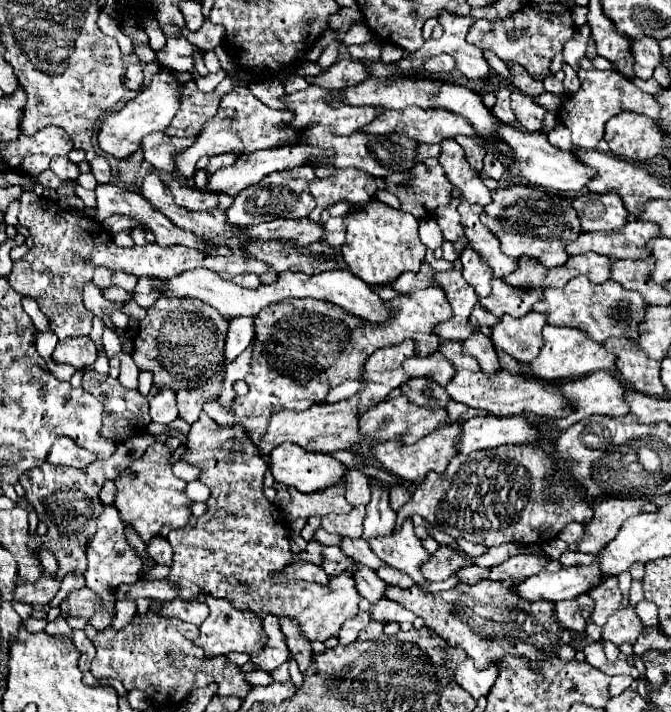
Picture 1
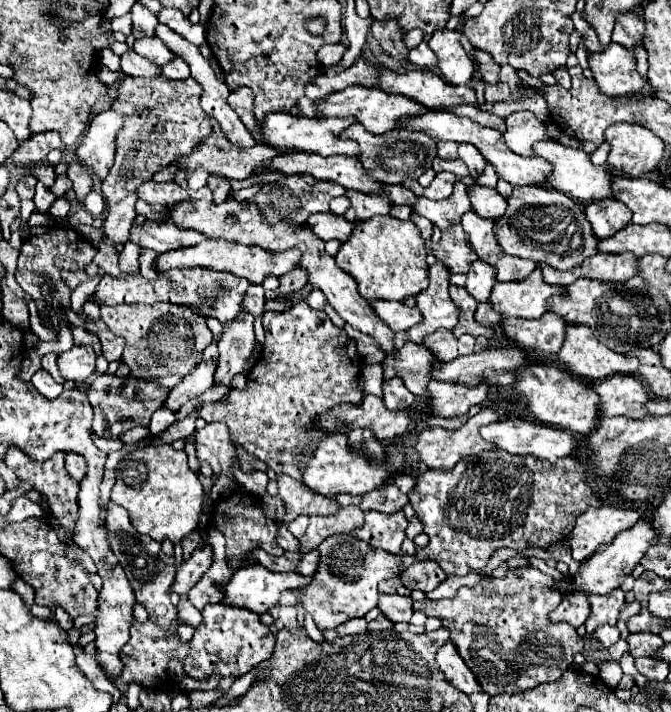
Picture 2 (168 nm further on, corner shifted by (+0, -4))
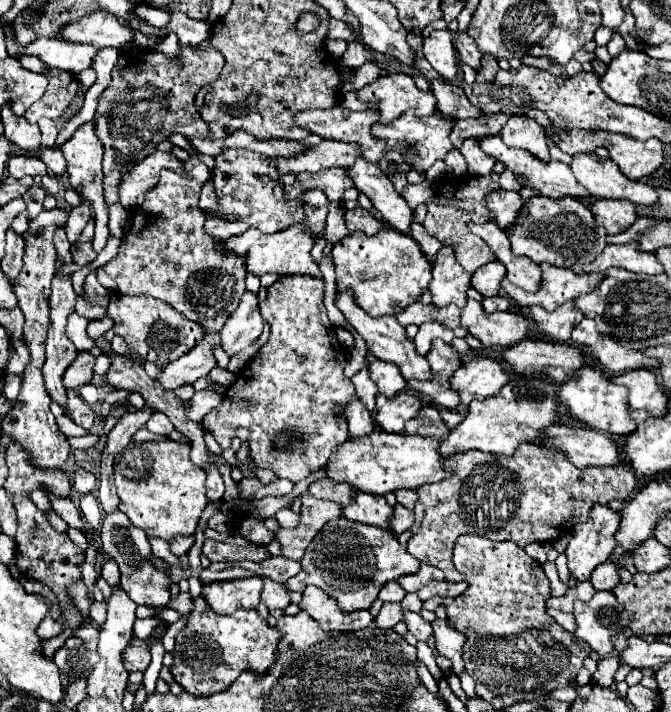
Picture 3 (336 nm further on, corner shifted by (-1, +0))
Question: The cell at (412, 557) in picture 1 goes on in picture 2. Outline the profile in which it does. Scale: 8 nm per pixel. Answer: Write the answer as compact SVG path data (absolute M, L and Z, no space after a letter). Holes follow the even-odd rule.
M367 511L363 525L355 529L355 535L377 549L385 549L389 553L401 553L407 523L409 521L405 519L403 511L391 515Z

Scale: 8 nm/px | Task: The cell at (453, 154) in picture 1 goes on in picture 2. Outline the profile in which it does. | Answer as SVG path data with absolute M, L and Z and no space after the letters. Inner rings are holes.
M473 185L469 189L471 189L473 209L479 217L485 217L485 219L503 217L505 209L507 209L507 201L505 201L505 197L499 195L497 189L483 187L483 185Z

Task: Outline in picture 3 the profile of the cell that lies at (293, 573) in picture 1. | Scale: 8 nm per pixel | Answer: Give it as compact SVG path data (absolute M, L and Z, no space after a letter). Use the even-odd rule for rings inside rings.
M260 575L248 579L214 581L202 589L202 597L216 613L230 615L238 609L256 609L260 605L262 587L264 577Z

